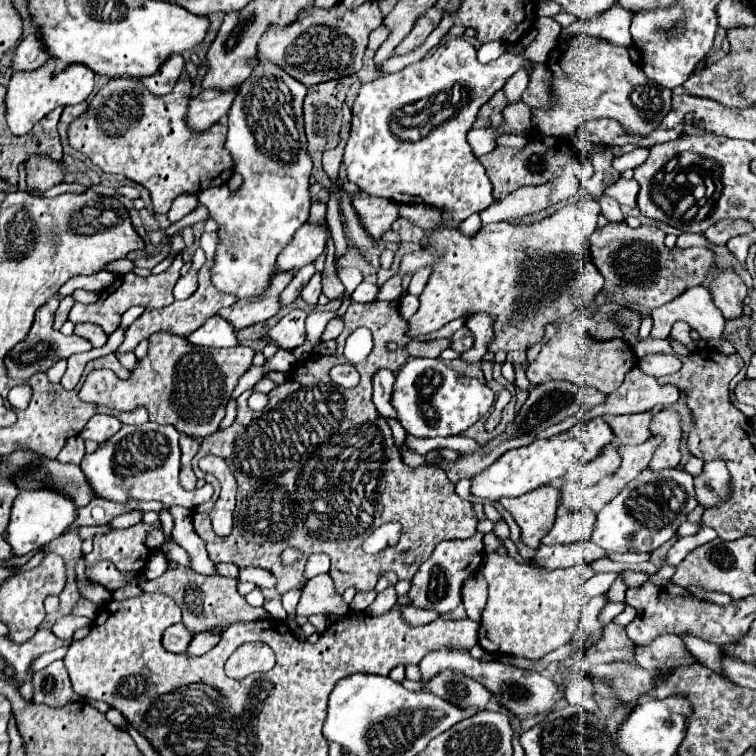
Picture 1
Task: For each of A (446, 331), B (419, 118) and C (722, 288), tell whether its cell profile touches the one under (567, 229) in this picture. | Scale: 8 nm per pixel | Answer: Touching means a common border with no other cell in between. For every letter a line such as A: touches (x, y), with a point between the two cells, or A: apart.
A: touches (450, 321)
B: touches (423, 203)
C: apart

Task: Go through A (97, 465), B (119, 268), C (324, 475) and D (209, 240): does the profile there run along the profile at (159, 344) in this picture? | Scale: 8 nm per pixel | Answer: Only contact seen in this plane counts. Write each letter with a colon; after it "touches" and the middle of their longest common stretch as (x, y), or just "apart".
A: touches (166, 424)
B: apart
C: touches (210, 434)
D: touches (167, 332)

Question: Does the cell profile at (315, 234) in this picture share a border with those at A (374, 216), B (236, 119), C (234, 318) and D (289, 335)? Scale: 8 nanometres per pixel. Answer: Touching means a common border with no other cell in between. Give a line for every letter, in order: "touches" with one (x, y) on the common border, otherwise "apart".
A: apart
B: touches (284, 247)
C: touches (284, 271)
D: apart

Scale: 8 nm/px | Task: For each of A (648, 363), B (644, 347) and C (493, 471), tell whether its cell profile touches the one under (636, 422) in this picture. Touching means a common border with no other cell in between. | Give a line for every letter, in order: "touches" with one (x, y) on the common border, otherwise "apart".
A: apart
B: apart
C: touches (609, 427)

